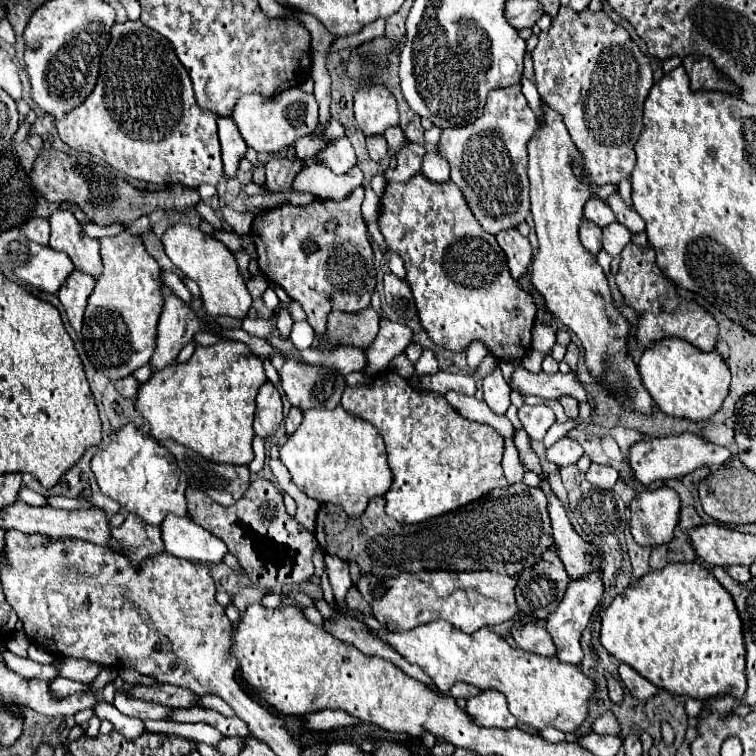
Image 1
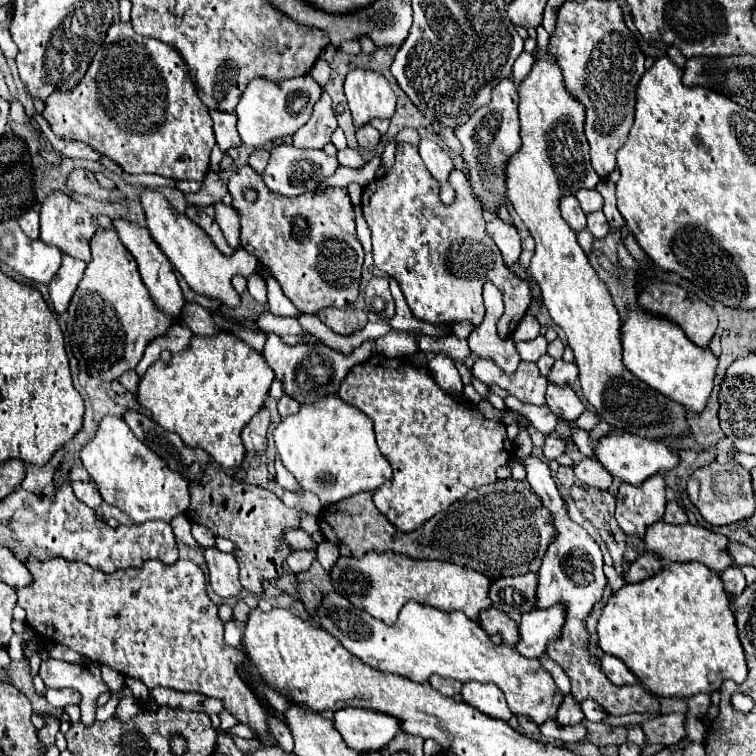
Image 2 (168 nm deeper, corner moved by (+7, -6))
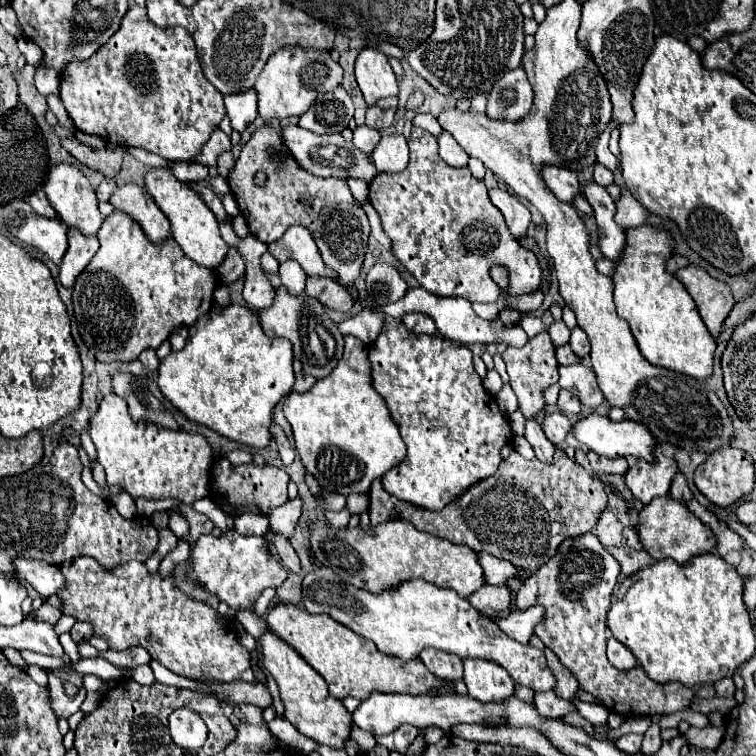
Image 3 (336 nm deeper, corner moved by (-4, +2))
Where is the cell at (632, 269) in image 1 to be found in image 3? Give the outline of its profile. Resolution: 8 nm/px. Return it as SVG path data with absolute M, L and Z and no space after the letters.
M687 265L675 271L675 277L685 285L687 293L693 297L701 319L705 321L709 333L717 337L721 333L723 321L733 309L733 295L729 287L713 279L707 271L695 265Z

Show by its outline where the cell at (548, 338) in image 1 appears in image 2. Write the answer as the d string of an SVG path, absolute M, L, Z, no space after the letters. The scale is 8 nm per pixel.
M524 315L524 319L520 321L520 325L518 325L518 329L514 331L514 335L512 335L512 339L514 341L526 341L526 339L534 339L534 337L538 337L540 335L540 323L536 321L536 317L534 315Z

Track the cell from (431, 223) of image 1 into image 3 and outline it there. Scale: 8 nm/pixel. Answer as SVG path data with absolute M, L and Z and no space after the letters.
M413 127L409 137L411 161L401 173L377 173L371 181L369 201L381 217L383 231L391 239L391 253L401 261L401 265L419 281L419 285L439 297L463 297L471 303L495 303L501 297L501 287L491 279L489 271L501 265L509 273L509 293L513 297L523 297L533 293L541 285L541 267L529 249L509 233L501 211L489 201L487 187L483 181L475 179L469 167L449 167L437 153L437 139L421 129Z

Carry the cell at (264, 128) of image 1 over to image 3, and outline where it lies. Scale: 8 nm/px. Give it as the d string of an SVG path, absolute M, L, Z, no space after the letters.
M291 47L283 49L267 61L259 79L255 81L255 91L259 95L259 117L265 121L301 117L317 99L339 87L341 77L343 69L331 59L329 53L299 51Z

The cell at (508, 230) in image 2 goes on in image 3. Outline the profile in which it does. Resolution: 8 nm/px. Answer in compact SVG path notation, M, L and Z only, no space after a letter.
M497 187L489 191L489 197L491 197L491 203L503 213L511 235L515 235L515 239L523 239L531 225L529 209L515 195L511 195L509 191L501 191Z

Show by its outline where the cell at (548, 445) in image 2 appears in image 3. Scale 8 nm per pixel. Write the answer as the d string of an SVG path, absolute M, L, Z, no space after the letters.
M553 411L553 413L549 413L545 417L543 431L545 431L547 439L553 445L561 445L565 441L565 437L569 435L569 431L571 431L571 423L569 423L567 415L563 415L561 411Z

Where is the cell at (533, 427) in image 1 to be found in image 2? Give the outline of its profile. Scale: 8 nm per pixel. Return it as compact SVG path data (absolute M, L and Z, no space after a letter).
M512 395L504 397L504 403L506 403L506 407L510 407L510 409L522 413L522 415L524 415L524 417L526 417L538 431L542 431L544 435L550 435L550 433L554 431L556 423L558 423L558 417L550 411L548 405L536 407L536 405L520 403L520 401L518 401L516 397L512 397Z

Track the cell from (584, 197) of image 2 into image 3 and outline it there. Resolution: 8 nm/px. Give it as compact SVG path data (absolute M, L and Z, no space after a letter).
M595 163L593 179L595 179L597 185L601 185L601 187L609 187L609 185L613 183L613 173L611 173L607 167L603 167L601 163Z

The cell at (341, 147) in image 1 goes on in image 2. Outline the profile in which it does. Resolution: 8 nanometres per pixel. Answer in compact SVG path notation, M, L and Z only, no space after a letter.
M346 147L346 149L342 149L342 151L338 151L338 161L340 161L340 165L344 165L344 167L352 167L352 169L362 169L364 165L366 165L366 161L364 161L364 157L360 155L360 151L358 149L352 149L352 147Z

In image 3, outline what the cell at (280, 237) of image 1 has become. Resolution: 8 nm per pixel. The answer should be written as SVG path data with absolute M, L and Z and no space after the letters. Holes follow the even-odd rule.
M261 127L243 145L227 183L237 197L253 237L269 245L281 239L291 225L303 225L315 237L323 263L335 271L337 283L343 287L355 283L367 253L369 221L363 207L351 195L345 179L315 179L307 175L307 171L299 171L295 161L291 161L291 155L283 151L281 135L271 127ZM255 171L267 173L267 185L263 189L253 185Z

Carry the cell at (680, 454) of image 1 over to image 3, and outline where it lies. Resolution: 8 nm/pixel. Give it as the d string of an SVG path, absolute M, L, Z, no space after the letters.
M591 413L591 415L583 417L583 419L573 427L573 431L575 431L577 441L581 441L581 443L587 445L591 451L595 451L595 453L599 453L599 455L603 455L603 457L615 459L617 455L619 455L619 457L629 457L629 455L633 455L633 457L637 457L637 459L645 459L647 463L653 463L653 461L655 461L657 439L655 439L655 435L653 435L643 423L635 423L635 421L629 421L629 419L615 423L615 421L611 421L611 419L603 417L603 415Z

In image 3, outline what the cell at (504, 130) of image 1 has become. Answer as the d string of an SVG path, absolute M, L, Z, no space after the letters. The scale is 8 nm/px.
M523 67L507 71L487 95L487 117L493 121L521 121L533 103L533 91Z

